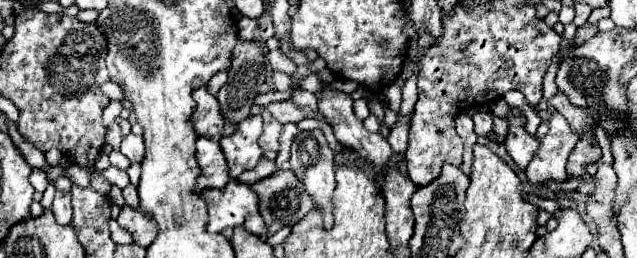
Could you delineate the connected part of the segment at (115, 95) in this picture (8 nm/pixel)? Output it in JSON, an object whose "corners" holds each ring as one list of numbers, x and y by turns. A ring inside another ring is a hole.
{"corners":[[106,82,101,84,101,90,105,93,111,100,121,101,124,99,123,90,119,85,113,82]]}

